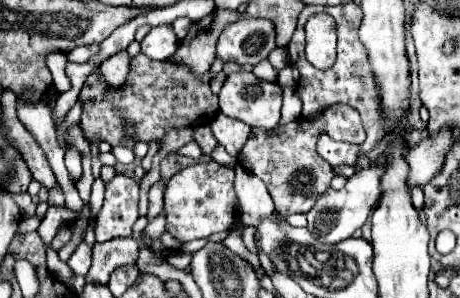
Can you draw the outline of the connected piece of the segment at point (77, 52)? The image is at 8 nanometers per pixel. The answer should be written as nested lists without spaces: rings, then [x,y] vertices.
[[[89,44],[89,46],[77,46],[75,50],[71,50],[69,54],[67,54],[67,60],[69,62],[77,62],[77,64],[83,64],[83,62],[87,62],[89,58],[93,58],[93,56],[97,56],[99,54],[99,44]]]

